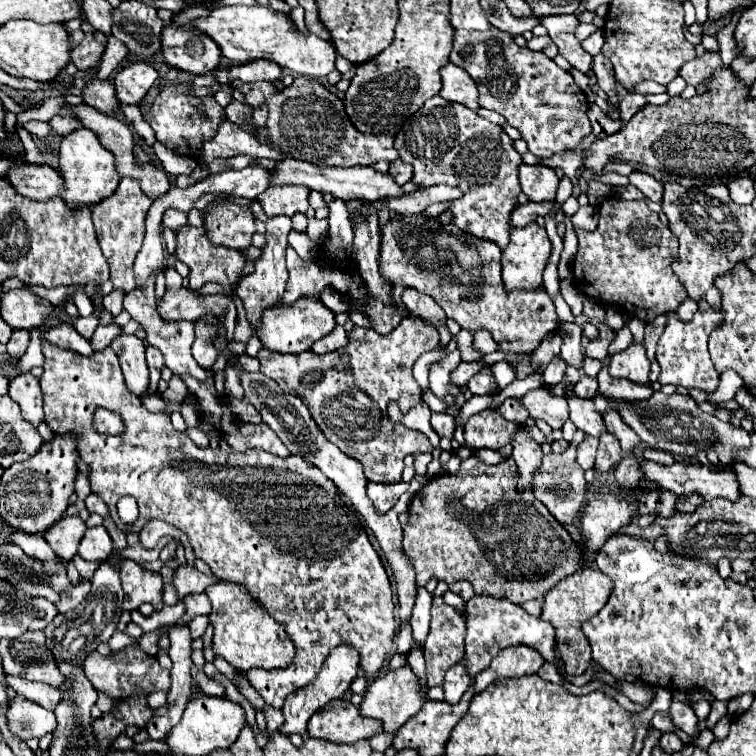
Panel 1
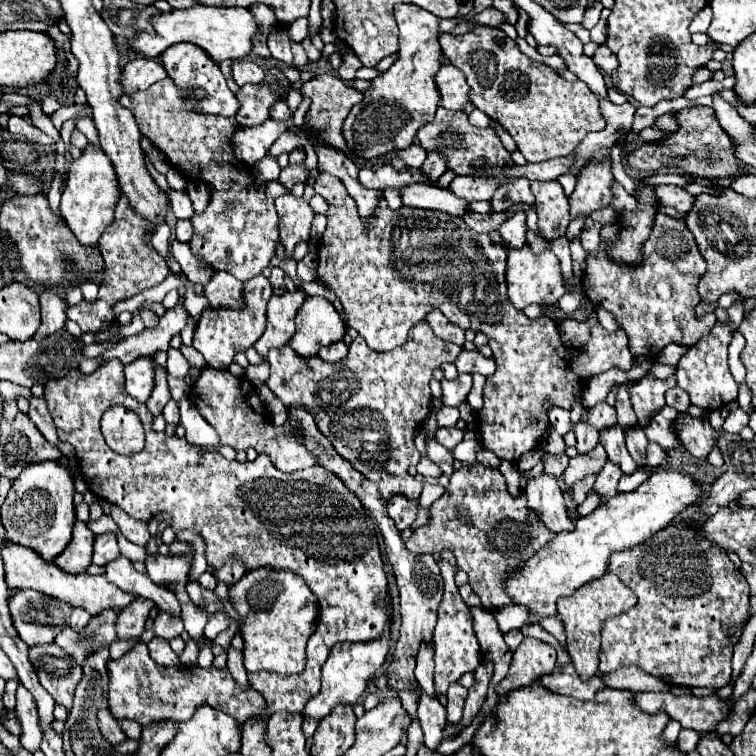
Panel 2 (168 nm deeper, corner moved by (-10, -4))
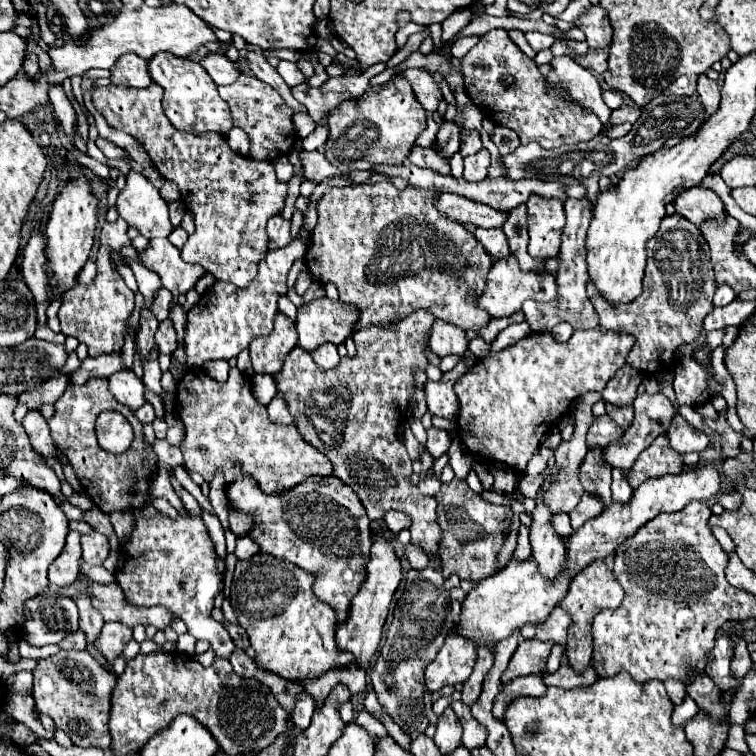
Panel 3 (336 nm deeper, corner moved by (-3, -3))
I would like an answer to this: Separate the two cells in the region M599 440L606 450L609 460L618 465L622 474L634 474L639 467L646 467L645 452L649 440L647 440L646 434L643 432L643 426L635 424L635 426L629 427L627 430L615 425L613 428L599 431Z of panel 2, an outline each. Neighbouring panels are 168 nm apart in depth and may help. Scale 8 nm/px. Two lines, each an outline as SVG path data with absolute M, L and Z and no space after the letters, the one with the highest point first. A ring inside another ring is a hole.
M635 424L629 429L623 429L625 432L625 444L627 446L628 452L633 457L636 464L639 467L646 467L646 449L649 440L647 440L645 432L643 432L643 426Z
M619 425L599 431L599 440L609 460L618 465L622 474L634 474L638 470L639 464L629 454L625 444L625 432Z

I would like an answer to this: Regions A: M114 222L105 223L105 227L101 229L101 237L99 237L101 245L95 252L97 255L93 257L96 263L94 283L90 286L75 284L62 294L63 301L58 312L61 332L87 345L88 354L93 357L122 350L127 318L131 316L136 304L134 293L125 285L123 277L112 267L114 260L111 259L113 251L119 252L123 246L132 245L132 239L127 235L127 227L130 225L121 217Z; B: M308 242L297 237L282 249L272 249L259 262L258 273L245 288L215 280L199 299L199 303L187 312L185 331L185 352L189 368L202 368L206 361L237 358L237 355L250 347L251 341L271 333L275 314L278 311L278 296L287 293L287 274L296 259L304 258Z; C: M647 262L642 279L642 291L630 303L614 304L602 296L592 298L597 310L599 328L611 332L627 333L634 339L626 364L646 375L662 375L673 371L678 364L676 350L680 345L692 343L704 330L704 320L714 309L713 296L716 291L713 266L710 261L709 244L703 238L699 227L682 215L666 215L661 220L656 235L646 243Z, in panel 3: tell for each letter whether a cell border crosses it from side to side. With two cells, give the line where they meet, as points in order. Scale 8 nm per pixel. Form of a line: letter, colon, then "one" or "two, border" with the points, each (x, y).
A: one
B: one
C: one

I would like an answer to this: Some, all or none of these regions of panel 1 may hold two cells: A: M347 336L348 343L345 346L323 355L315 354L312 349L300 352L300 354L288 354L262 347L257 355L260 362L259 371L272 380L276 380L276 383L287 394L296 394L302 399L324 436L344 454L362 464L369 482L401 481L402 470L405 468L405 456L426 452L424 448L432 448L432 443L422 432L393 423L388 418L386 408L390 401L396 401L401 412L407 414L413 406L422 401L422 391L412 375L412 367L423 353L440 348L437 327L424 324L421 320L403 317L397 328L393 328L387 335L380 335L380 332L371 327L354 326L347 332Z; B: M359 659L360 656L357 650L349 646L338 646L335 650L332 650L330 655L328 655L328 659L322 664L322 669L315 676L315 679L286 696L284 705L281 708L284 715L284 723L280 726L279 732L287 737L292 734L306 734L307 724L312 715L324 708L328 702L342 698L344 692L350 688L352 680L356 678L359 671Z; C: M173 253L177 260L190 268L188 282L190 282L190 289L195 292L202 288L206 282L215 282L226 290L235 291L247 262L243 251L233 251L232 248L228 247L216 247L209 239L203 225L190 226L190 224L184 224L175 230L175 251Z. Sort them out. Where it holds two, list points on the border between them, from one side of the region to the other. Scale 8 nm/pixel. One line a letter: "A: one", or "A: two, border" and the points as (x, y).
A: one
B: one
C: one

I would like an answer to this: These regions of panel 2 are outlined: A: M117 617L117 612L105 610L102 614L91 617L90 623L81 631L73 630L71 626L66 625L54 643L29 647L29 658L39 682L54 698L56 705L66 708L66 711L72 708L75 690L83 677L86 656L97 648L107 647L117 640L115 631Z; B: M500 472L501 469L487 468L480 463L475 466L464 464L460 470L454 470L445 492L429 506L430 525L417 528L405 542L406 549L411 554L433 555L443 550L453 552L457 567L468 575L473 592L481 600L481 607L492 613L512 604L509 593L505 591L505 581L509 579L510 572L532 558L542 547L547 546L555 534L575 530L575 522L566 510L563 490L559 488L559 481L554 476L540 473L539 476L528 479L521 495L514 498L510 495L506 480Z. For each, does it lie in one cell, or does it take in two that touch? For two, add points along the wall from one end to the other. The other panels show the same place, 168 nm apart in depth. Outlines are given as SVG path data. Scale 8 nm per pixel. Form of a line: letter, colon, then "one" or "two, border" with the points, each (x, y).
A: two, border (54, 643), (59, 645), (82, 665)
B: two, border (524, 492), (526, 498), (525, 505), (554, 534)

